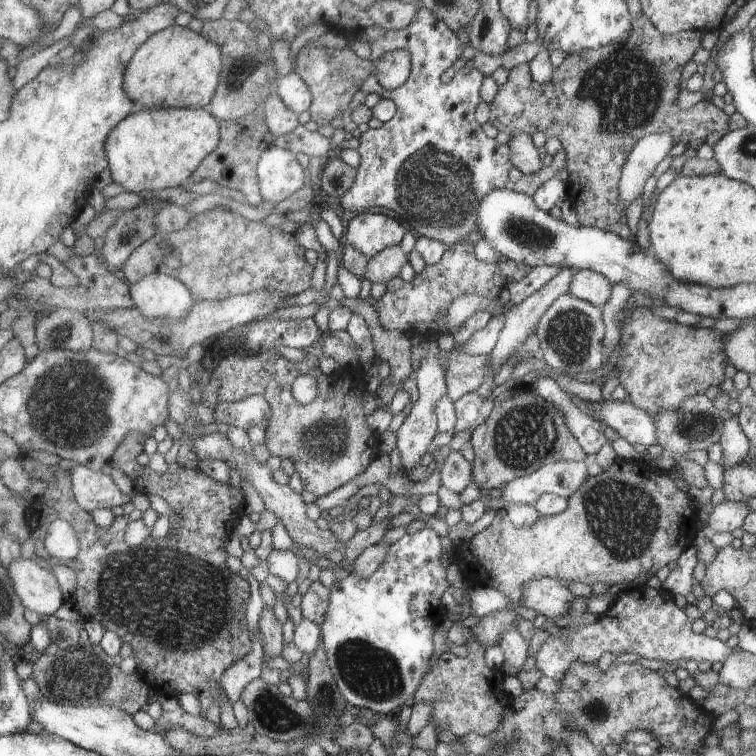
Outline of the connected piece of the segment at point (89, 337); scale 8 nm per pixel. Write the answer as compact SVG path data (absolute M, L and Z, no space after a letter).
M54 309L38 322L36 333L41 349L88 352L94 344L92 323L77 310Z

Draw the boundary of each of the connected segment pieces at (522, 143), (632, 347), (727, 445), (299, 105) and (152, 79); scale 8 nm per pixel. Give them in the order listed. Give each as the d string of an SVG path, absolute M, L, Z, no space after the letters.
M516 132L509 135L507 143L511 148L511 161L514 168L518 168L522 174L536 174L544 168L544 162L538 155L538 148L532 143L531 136L524 132Z
M634 308L617 346L618 380L628 392L627 400L653 418L664 410L678 410L684 399L704 395L710 386L719 387L730 365L722 332L658 318L649 308Z
M736 415L724 418L722 436L719 442L724 455L722 466L742 465L742 462L744 462L742 458L748 456L750 445Z
M296 71L288 75L279 74L276 91L284 104L297 115L309 110L313 101L308 85L298 76Z
M170 25L132 55L126 72L126 89L139 108L206 107L215 96L223 70L223 51L214 42L188 27Z

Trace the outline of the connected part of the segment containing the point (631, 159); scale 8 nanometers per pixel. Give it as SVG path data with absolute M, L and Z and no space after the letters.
M652 133L643 136L632 147L619 180L620 202L625 209L642 195L646 181L654 174L656 166L669 154L677 140L673 133Z

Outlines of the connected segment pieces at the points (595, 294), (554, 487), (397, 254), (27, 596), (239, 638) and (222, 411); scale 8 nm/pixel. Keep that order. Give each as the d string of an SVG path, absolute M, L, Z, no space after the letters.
M578 269L574 273L569 292L582 300L603 307L612 292L611 282L602 274L590 269Z
M587 455L584 462L566 462L559 460L544 465L531 475L511 480L502 488L502 497L495 502L496 508L510 504L534 504L539 496L552 493L559 497L572 496L589 477L588 468L594 461L593 455Z
M400 245L386 247L378 255L368 259L362 279L368 280L371 284L386 284L392 277L399 276L402 266L409 262L408 258L409 254L406 254Z
M22 556L6 569L24 608L41 616L56 614L62 606L63 591L50 570L44 570L38 563L34 564L32 558L25 560Z
M134 434L134 436L130 436L124 444L120 444L120 448L116 448L116 452L111 458L110 466L112 466L112 468L120 468L126 476L131 478L137 487L140 487L141 484L150 484L150 486L146 486L148 495L158 494L160 498L168 500L168 506L175 511L178 516L177 520L180 522L179 527L175 530L169 530L168 534L163 538L154 538L154 536L150 534L150 536L146 537L140 546L130 548L124 540L126 528L118 528L118 520L116 520L110 528L102 528L94 522L91 513L89 513L87 509L84 509L79 504L79 501L75 499L74 489L71 487L72 474L70 471L60 468L60 466L57 465L45 465L39 460L35 460L28 456L28 454L19 455L17 459L21 462L22 466L26 468L26 472L30 474L32 481L42 480L42 482L46 482L46 484L48 484L45 493L42 494L40 498L36 498L36 502L32 504L32 506L34 506L34 514L32 514L30 526L34 526L34 530L36 530L36 552L38 552L38 558L40 554L44 556L44 526L48 526L52 521L60 519L65 520L68 524L72 524L72 528L76 530L76 536L78 536L78 540L80 540L80 552L70 560L58 560L58 558L52 557L50 564L62 564L62 566L68 566L68 568L72 568L77 575L77 589L72 599L78 612L82 615L82 618L85 621L95 618L100 622L105 631L116 632L123 644L128 644L128 646L132 648L132 656L134 656L138 666L136 672L142 677L143 681L146 681L150 691L157 693L160 696L165 696L166 698L170 698L172 696L176 696L178 698L182 694L187 693L194 695L201 704L201 715L203 718L207 718L210 722L213 722L221 729L220 720L222 720L222 708L220 708L220 702L222 702L222 698L224 698L224 696L228 698L228 694L226 694L226 692L224 692L224 688L222 688L222 676L224 676L224 672L226 672L226 670L228 670L236 660L242 660L242 658L250 652L250 640L248 640L248 628L246 628L246 612L244 612L244 610L246 610L246 604L248 604L248 596L250 596L250 586L248 586L248 582L246 582L246 580L242 580L242 578L240 578L240 575L232 574L232 572L228 570L228 566L226 566L226 558L228 558L229 554L226 554L227 549L224 548L224 542L226 542L226 536L228 536L228 528L230 528L230 526L228 526L226 516L230 516L230 518L232 518L232 516L234 516L234 518L238 518L240 504L244 504L242 489L232 486L230 482L226 482L226 484L216 482L214 478L206 476L198 467L192 469L182 466L178 469L178 472L174 474L169 472L160 474L150 469L148 466L144 467L136 461L136 458L134 460L134 448L136 448L136 440L134 440L134 438L136 438L136 436L142 436L142 434Z
M260 395L230 403L218 401L212 408L217 424L235 423L247 431L254 426L266 429L270 423L270 405Z

